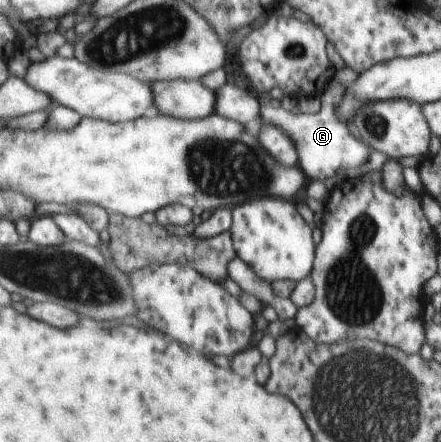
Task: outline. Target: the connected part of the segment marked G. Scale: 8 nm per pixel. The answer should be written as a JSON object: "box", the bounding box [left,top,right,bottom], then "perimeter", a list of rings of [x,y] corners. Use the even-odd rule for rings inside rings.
{"box":[260,96,372,181],"perimeter":[[[260,96],[260,124],[272,124],[276,128],[281,128],[286,132],[286,136],[294,141],[296,148],[295,165],[301,168],[306,177],[311,181],[322,181],[333,178],[335,170],[345,168],[354,170],[360,168],[364,162],[368,162],[368,156],[372,149],[361,138],[356,138],[350,134],[347,124],[342,124],[334,114],[334,102],[320,104],[318,112],[314,114],[301,114],[286,111],[280,106],[271,106],[264,102],[264,96]]]}

